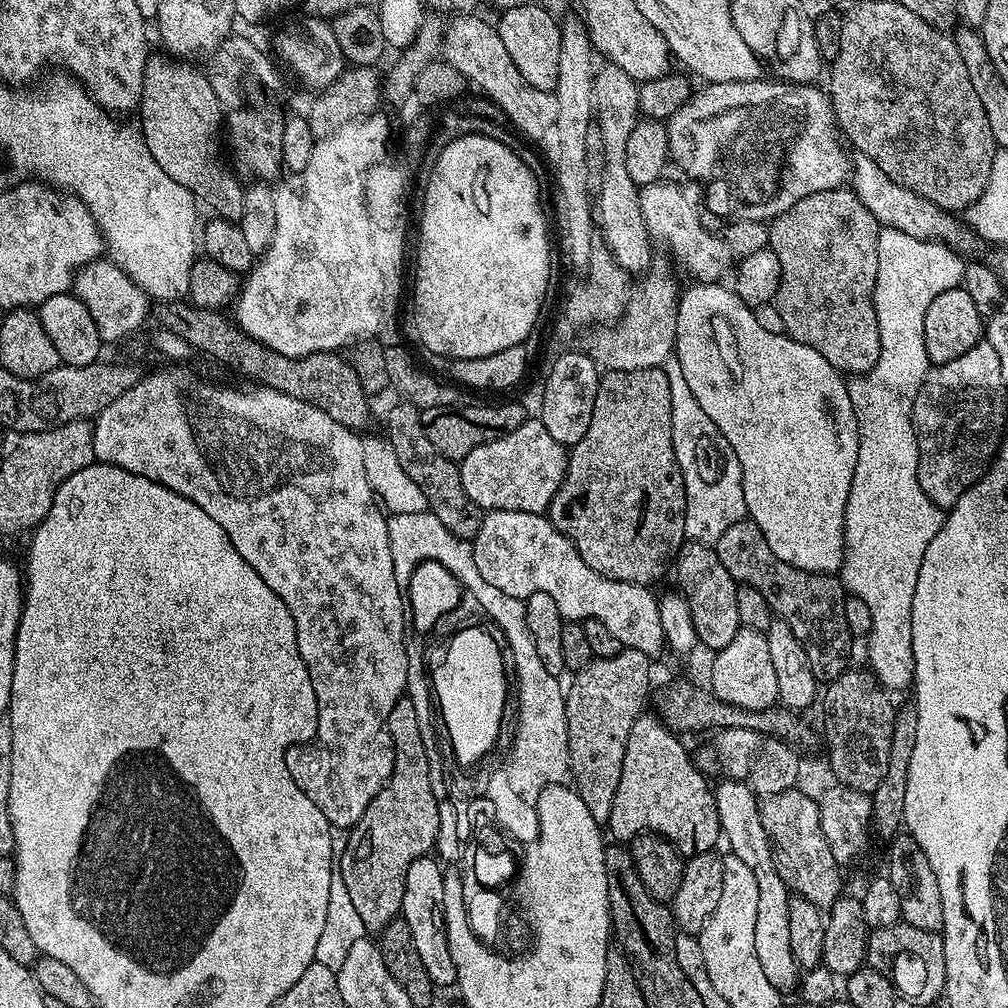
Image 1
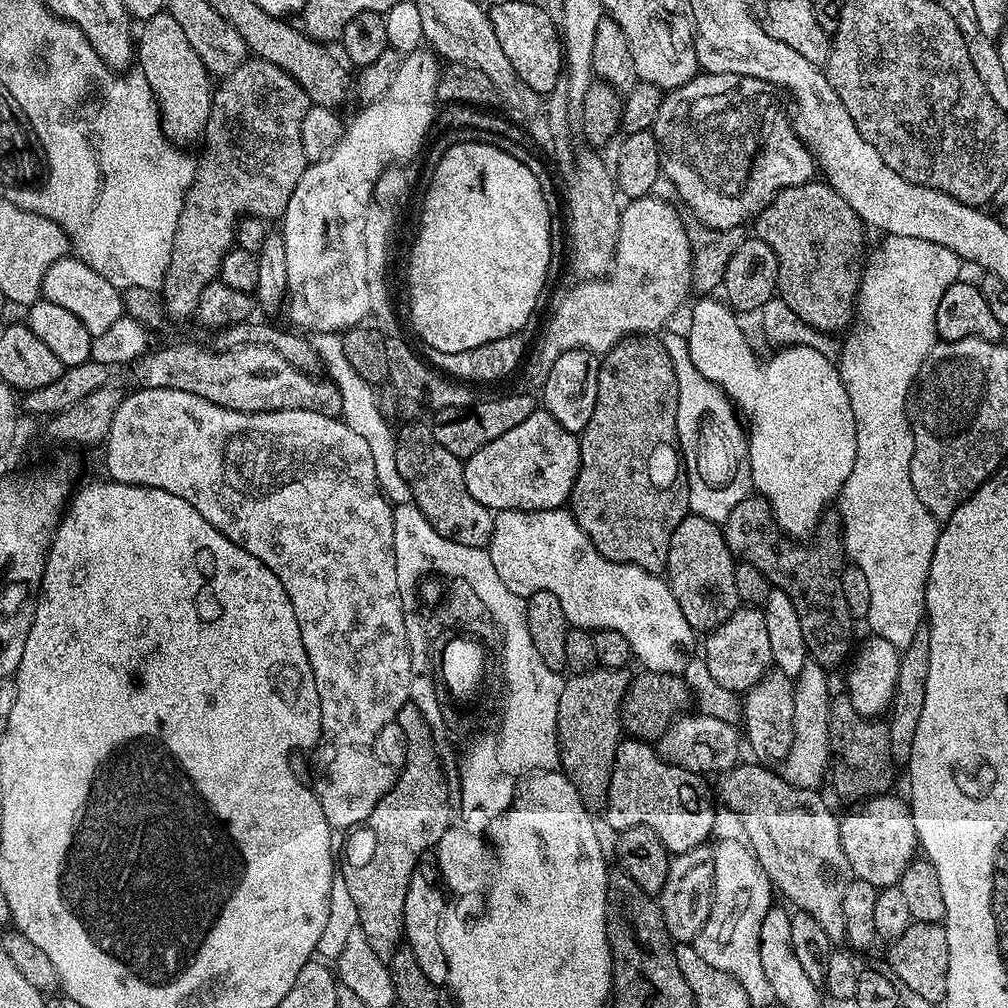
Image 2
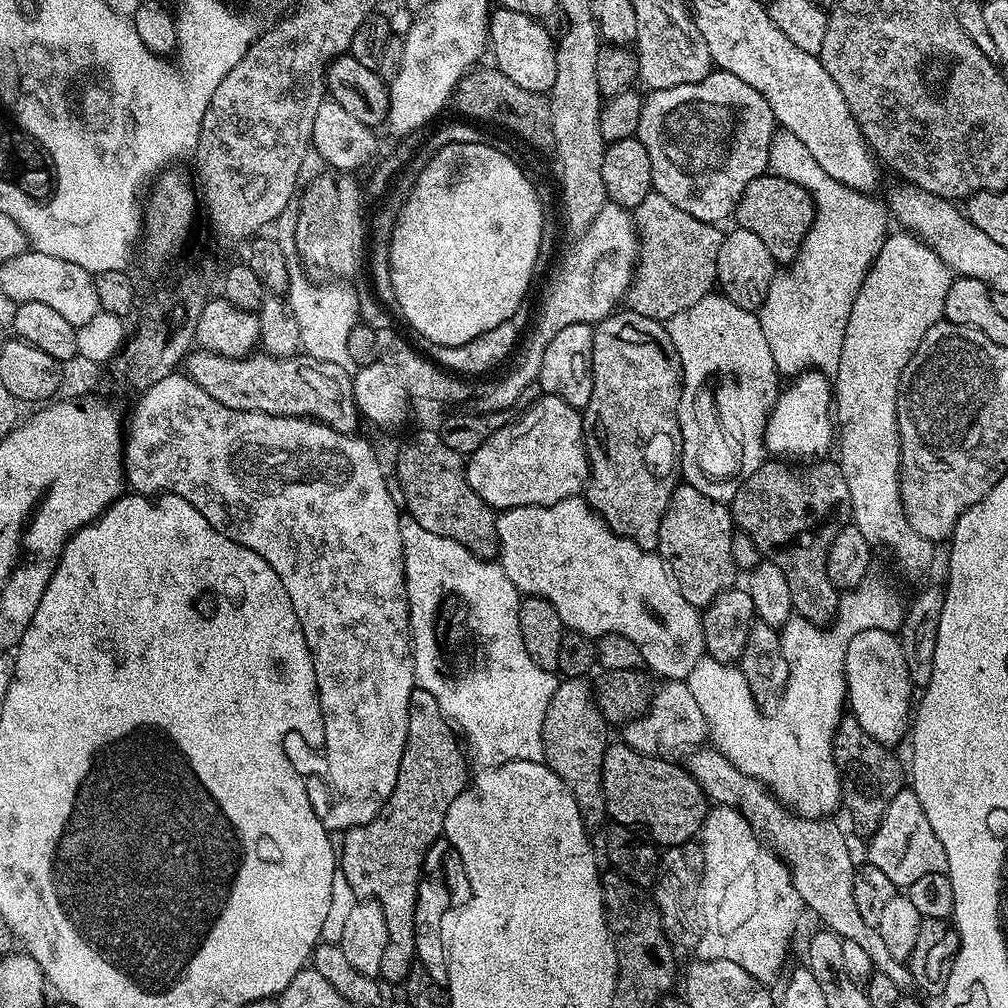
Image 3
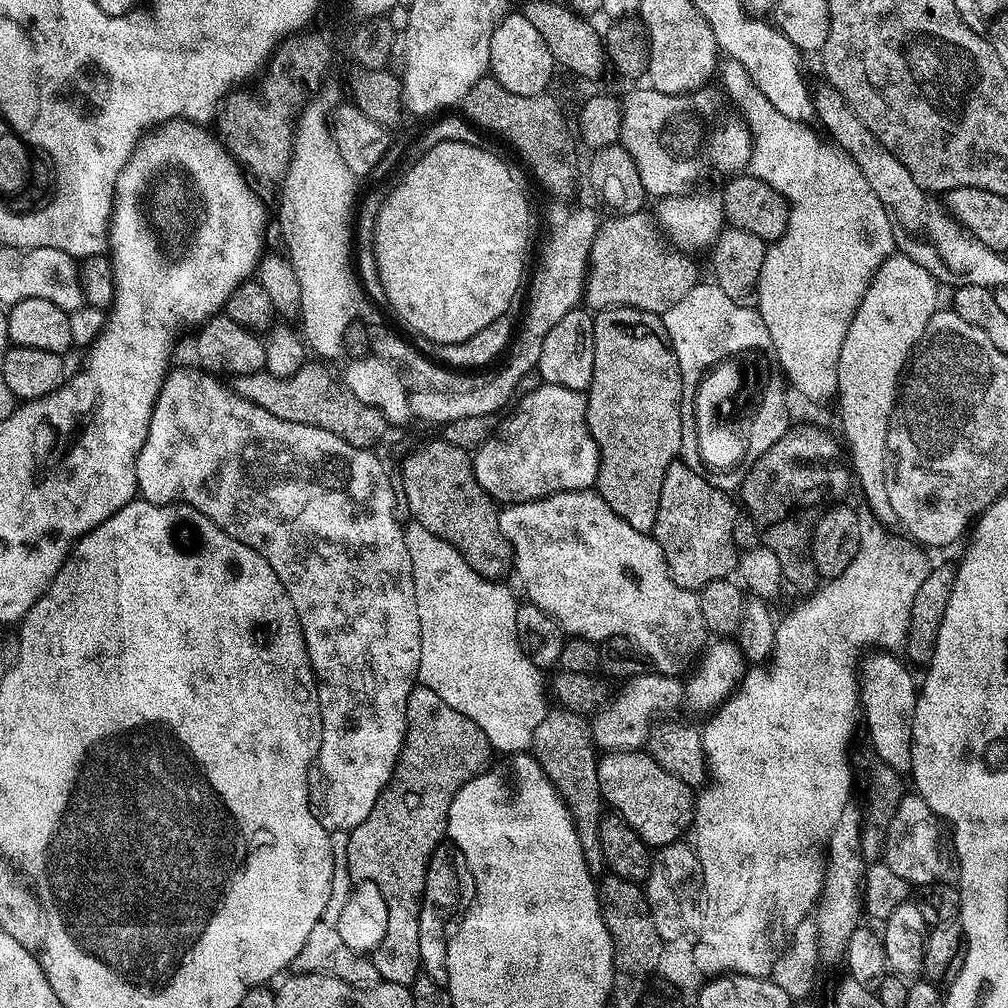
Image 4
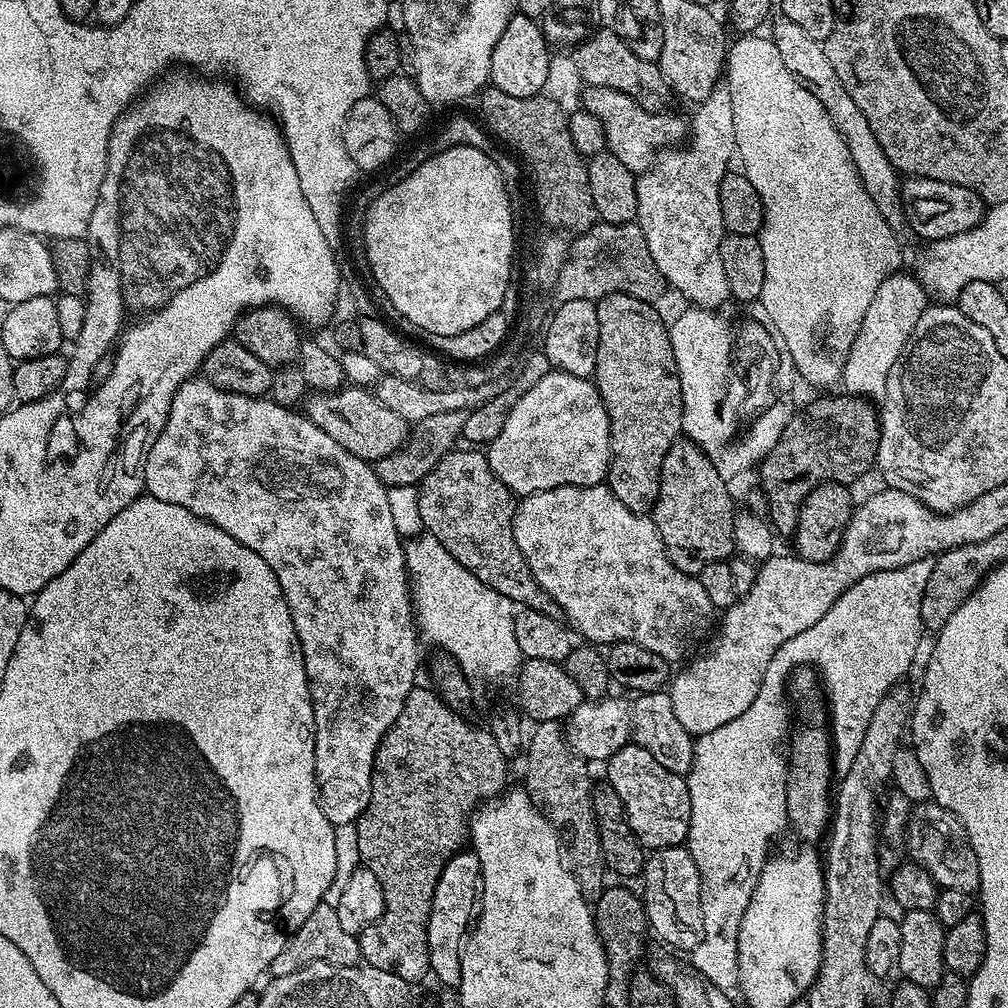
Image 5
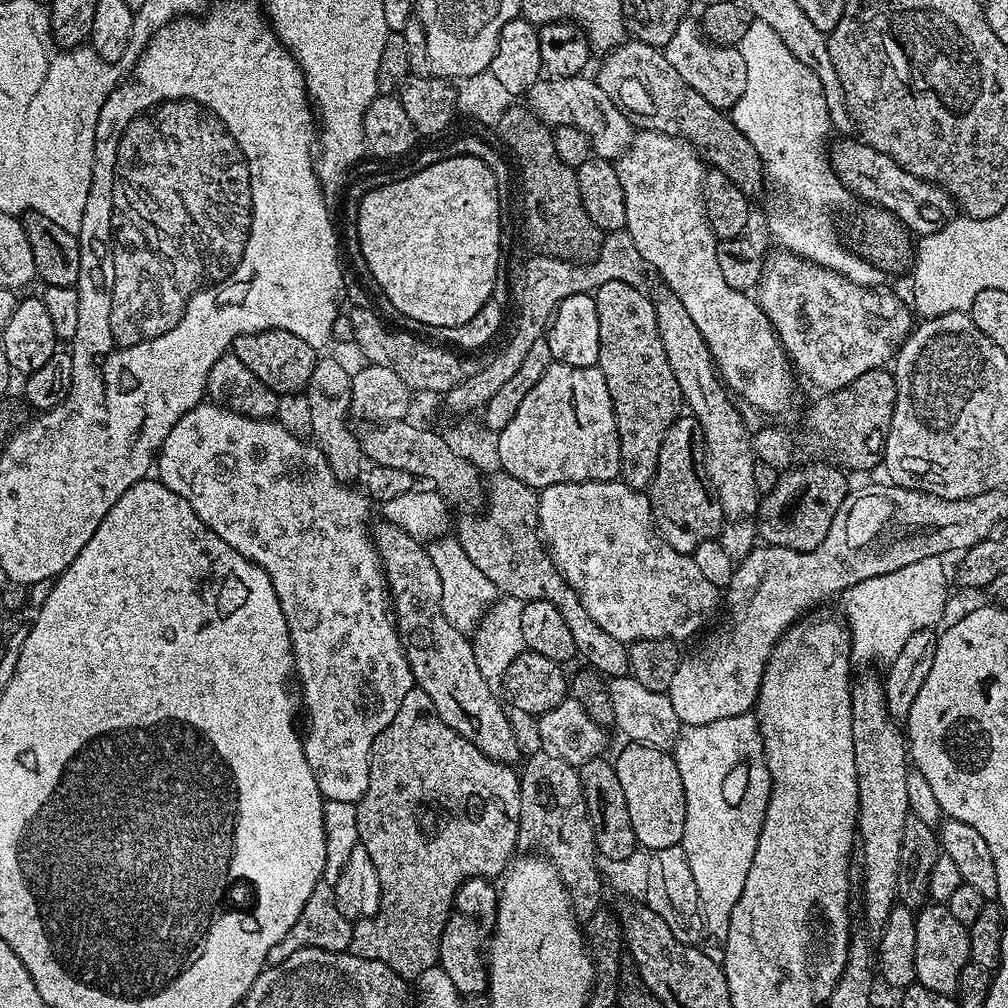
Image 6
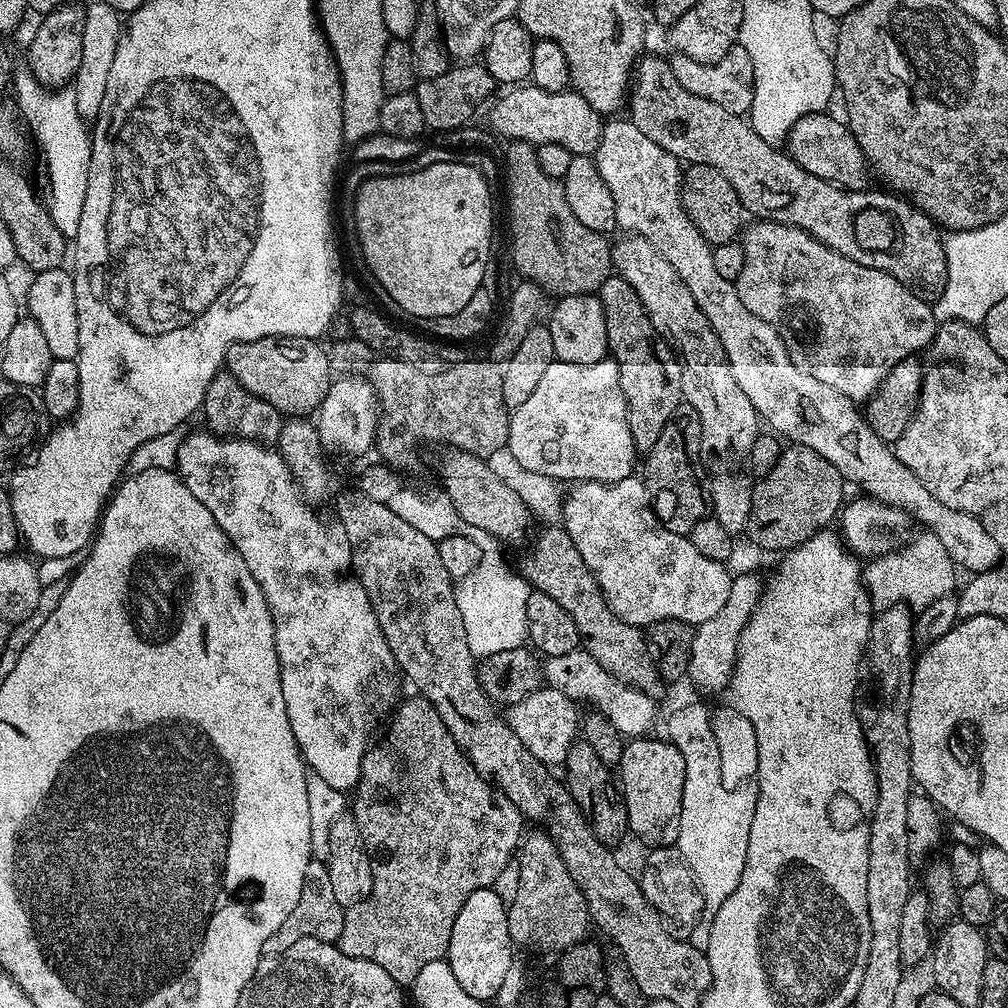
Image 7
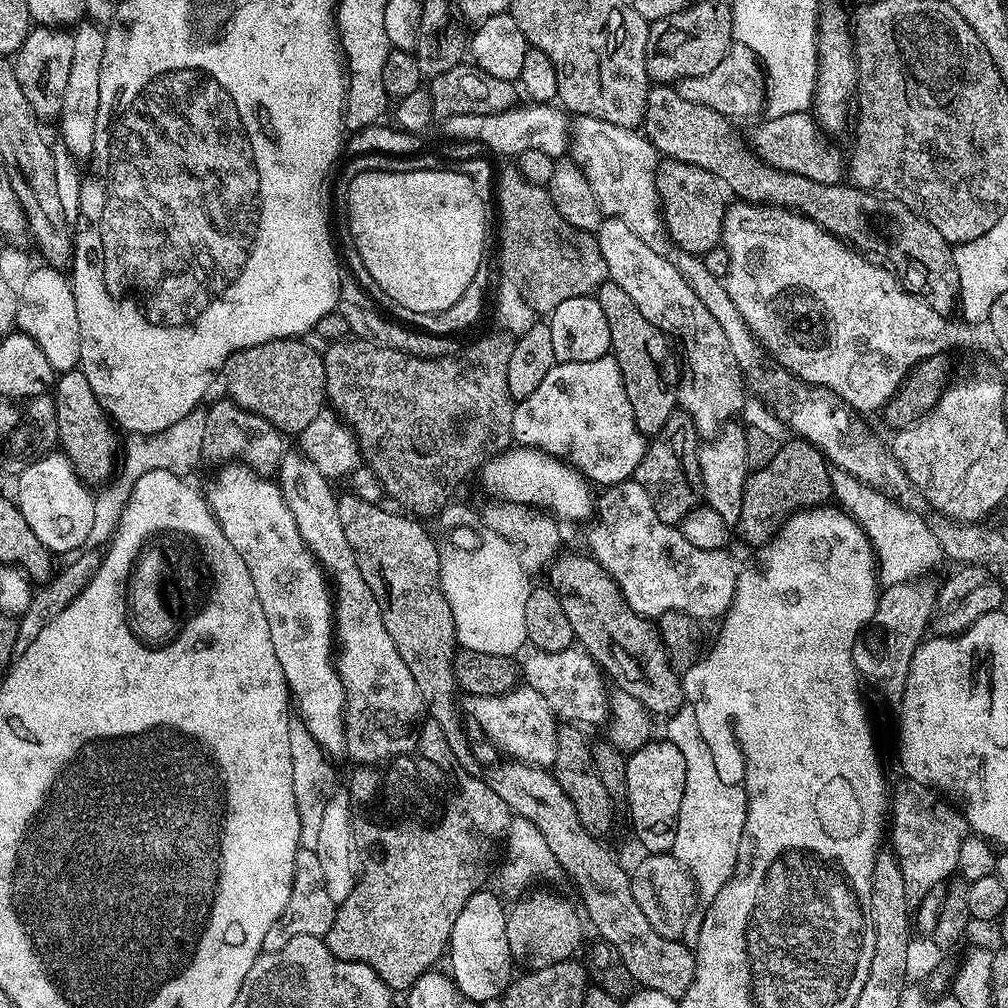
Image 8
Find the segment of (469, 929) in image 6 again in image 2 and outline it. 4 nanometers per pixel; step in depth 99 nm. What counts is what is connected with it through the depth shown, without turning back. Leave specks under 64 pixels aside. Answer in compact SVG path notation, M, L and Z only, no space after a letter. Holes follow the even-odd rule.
M421 858L414 866L414 874L410 874L410 886L406 890L406 910L404 911L404 940L406 947L412 951L420 969L426 973L426 978L438 986L448 983L448 967L446 954L441 944L440 923L446 915L444 908L446 889L440 878L440 867L435 859Z

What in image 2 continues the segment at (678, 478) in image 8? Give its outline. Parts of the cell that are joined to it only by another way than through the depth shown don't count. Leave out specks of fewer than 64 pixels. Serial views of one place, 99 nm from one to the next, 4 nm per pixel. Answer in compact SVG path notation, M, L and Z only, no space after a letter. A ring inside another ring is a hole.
M689 514L682 522L678 522L678 528L670 538L666 579L693 632L711 632L726 622L726 618L730 618L736 608L741 607L734 582L736 563L731 550L726 546L723 527L717 521Z

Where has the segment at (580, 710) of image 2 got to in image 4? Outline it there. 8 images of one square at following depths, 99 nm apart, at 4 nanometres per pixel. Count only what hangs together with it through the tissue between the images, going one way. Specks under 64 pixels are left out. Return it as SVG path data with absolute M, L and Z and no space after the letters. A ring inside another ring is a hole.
M559 706L553 707L542 718L542 722L538 722L538 730L534 730L530 752L568 807L578 838L582 842L589 870L594 874L603 873L606 865L600 849L602 797L598 786L598 752L592 742L589 721L579 712Z

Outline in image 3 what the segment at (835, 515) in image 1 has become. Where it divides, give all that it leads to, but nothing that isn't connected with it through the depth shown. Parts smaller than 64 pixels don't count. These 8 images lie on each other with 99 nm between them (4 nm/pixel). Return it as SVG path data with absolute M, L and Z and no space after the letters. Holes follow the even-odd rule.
M815 370L800 373L776 397L776 405L768 413L768 424L764 428L764 446L776 456L793 456L796 460L812 460L824 456L834 448L834 384L824 373Z

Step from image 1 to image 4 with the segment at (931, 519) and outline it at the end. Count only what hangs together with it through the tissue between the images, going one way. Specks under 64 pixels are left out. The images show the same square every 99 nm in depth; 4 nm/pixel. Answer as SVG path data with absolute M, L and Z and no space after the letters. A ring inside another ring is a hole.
M899 254L886 258L886 262L882 262L882 266L870 282L850 322L850 330L846 330L846 339L842 342L842 354L838 354L838 386L835 399L840 400L840 424L844 427L844 438L852 454L850 468L858 488L860 484L861 490L864 491L863 503L881 522L896 520L894 510L890 506L890 498L886 494L886 470L888 469L886 434L890 430L892 408L896 404L900 373L904 371L904 365L908 362L912 347L918 342L918 338L922 338L922 330L926 330L926 322L930 322L930 318L938 311L936 288L938 289L938 281L931 273L922 270L922 266L914 262L914 258Z

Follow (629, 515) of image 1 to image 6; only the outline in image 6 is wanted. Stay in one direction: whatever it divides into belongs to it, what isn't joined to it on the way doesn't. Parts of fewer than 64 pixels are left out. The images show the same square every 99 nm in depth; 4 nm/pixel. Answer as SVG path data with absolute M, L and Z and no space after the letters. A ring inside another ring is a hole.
M612 281L602 285L601 288L595 291L594 295L598 306L598 366L606 378L606 390L610 390L610 398L616 415L616 429L620 439L619 479L632 488L644 490L651 485L654 474L658 470L658 450L662 450L662 438L666 438L666 430L670 430L670 426L676 421L676 417L681 415L682 397L680 387L676 385L674 370L670 370L670 362L666 358L666 346L662 346L662 334L658 334L658 318L656 317L656 306L653 297L651 295L648 297L642 291L639 287L628 285L626 282Z

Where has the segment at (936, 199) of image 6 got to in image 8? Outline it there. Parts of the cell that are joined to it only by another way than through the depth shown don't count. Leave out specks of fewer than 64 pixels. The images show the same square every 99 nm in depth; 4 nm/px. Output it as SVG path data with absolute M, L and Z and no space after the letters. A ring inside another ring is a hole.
M808 112L768 116L756 128L754 152L771 168L802 174L810 178L810 182L841 183L846 172L845 161L842 156L840 160L839 154L824 139L826 139L825 133Z

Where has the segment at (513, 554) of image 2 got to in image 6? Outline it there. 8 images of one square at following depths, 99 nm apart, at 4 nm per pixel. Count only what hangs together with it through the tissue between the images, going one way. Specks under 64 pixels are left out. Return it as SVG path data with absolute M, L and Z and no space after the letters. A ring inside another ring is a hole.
M617 478L615 480L588 480L585 484L555 484L549 488L539 489L538 495L540 497L538 502L540 527L538 531L543 543L546 545L548 555L552 557L556 571L576 591L589 618L594 622L598 622L598 626L602 630L606 630L606 634L610 634L610 638L621 642L634 640L674 640L685 642L684 640L690 639L715 614L716 603L719 600L721 603L722 600L721 593L698 571L698 566L694 566L689 553L674 550L664 541L663 536L656 531L656 520L652 517L652 504L641 489L632 488L625 484L623 480Z

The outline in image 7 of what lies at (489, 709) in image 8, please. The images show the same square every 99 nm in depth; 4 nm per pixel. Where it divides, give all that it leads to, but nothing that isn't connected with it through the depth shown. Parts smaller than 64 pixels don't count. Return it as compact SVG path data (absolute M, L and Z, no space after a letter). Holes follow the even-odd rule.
M541 686L536 692L507 709L508 725L516 732L516 737L538 758L549 766L563 765L566 754L570 754L578 739L578 729L582 724L581 713L576 713L577 701L566 698L560 690Z

